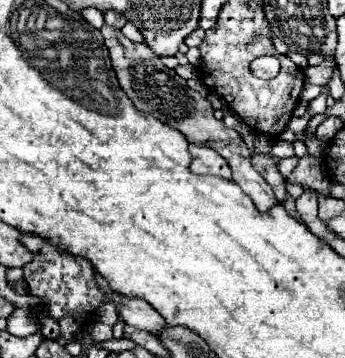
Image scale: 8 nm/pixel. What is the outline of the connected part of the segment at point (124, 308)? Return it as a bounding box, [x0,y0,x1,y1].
[118,295,168,337]

